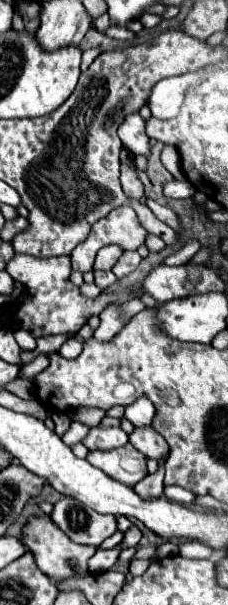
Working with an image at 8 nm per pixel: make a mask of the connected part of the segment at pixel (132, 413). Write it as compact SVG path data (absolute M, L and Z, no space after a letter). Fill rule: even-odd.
M139 398L139 402L133 402L131 406L125 408L125 416L133 428L145 428L151 424L151 418L155 416L155 408L151 406L151 402L147 402L147 398Z

